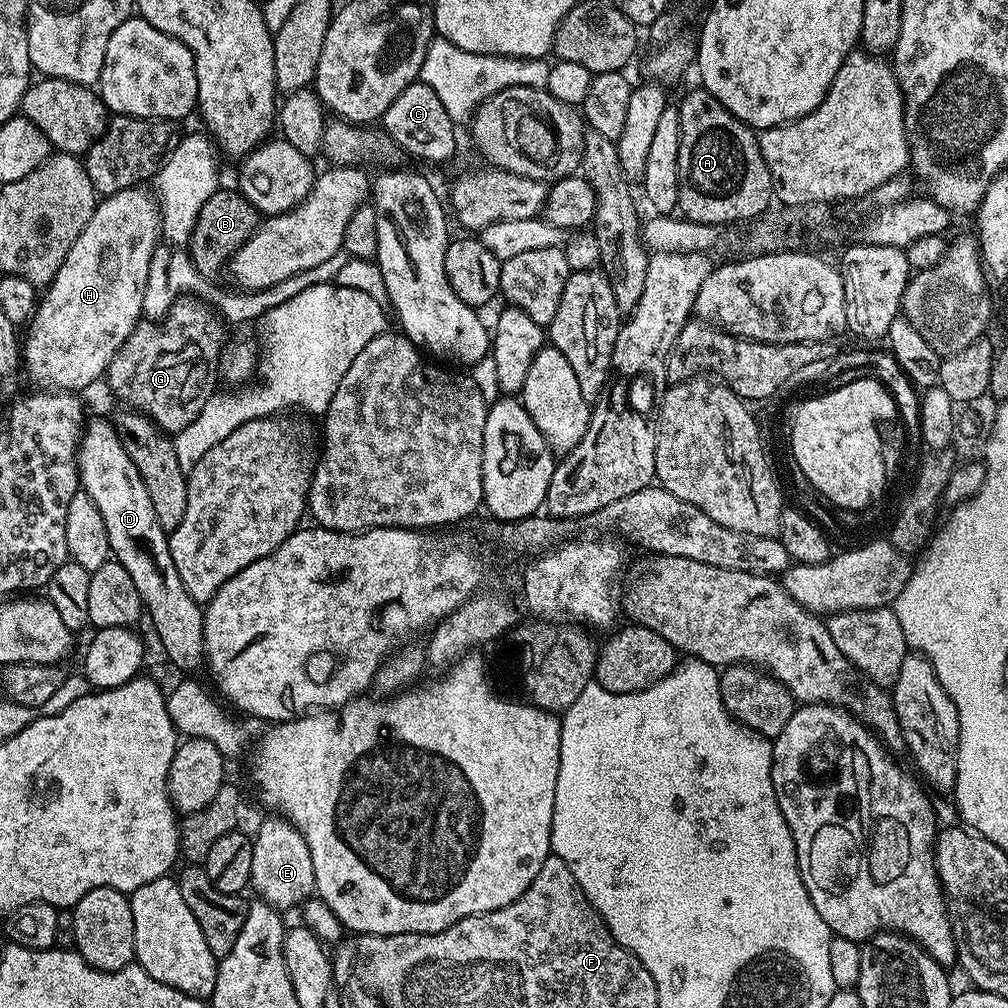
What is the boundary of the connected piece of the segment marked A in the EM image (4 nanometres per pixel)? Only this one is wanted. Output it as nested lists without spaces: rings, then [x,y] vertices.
[[[695,86],[678,101],[680,110],[679,211],[696,224],[723,226],[760,216],[774,200],[774,181],[760,153],[757,133],[743,124],[714,94]]]

